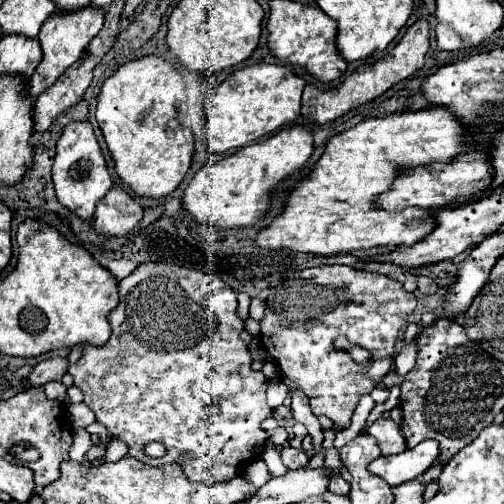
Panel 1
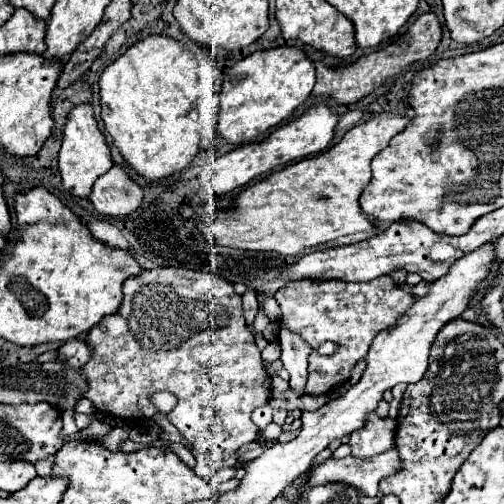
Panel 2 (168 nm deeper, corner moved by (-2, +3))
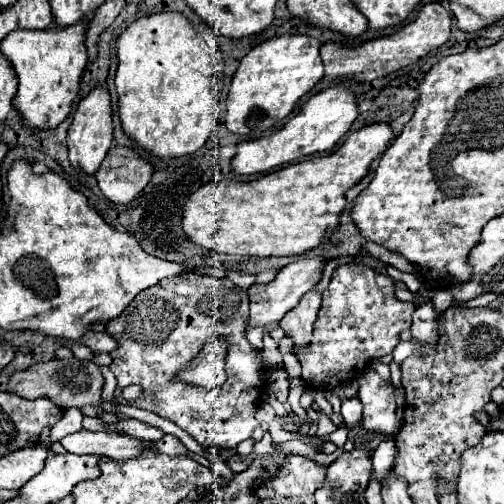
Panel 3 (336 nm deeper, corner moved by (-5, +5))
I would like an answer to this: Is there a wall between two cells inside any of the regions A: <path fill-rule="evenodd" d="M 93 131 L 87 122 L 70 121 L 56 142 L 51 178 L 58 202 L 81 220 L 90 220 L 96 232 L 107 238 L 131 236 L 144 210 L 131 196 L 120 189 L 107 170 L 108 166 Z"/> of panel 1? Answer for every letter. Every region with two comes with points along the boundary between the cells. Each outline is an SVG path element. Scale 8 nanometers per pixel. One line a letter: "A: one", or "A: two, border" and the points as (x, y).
A: two, border (113, 184), (96, 204), (93, 221)

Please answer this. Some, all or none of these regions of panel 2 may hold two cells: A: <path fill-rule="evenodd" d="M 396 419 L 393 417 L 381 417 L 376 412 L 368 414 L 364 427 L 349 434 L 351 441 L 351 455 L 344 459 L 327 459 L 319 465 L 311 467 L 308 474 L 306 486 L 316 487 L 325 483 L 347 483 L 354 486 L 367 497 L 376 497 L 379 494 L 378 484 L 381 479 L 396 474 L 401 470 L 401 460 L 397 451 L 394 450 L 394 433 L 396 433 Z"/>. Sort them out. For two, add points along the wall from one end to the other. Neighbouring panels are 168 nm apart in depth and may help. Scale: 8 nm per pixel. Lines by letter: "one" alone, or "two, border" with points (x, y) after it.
A: two, border (393, 448), (367, 457), (354, 457), (350, 455)

